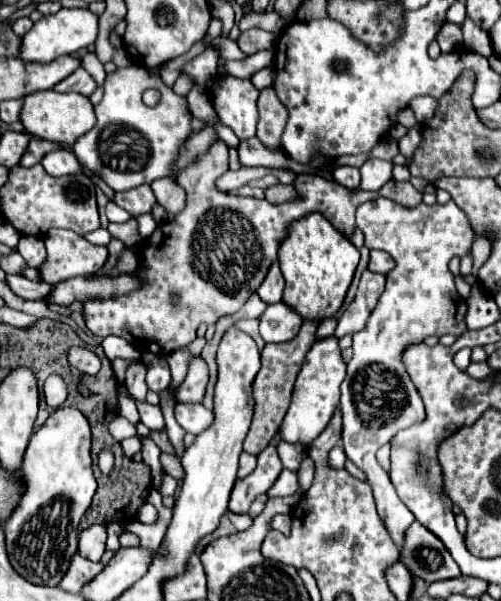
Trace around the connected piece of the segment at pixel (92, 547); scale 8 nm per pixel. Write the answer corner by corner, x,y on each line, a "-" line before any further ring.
95,524
79,534
78,553
92,562
99,562
106,550
107,528

